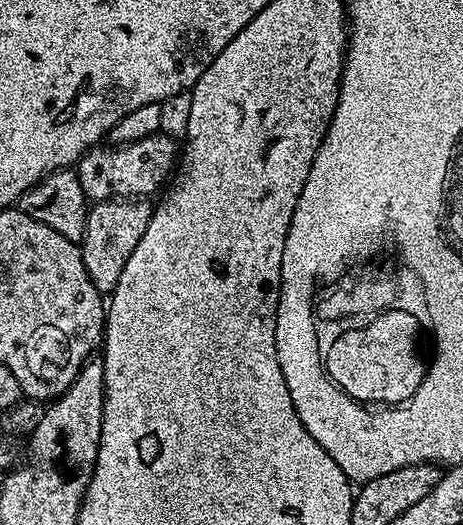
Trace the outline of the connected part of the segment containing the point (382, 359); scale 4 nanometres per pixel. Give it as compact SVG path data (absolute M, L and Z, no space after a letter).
M391 313L375 321L371 327L359 327L353 321L339 319L335 322L333 337L316 338L316 346L323 348L319 364L330 369L330 374L337 378L346 389L349 389L351 396L362 399L366 405L373 405L378 400L396 401L407 403L415 391L421 385L421 355L419 355L419 341L437 341L438 335L435 329L419 329L415 319L403 313Z

